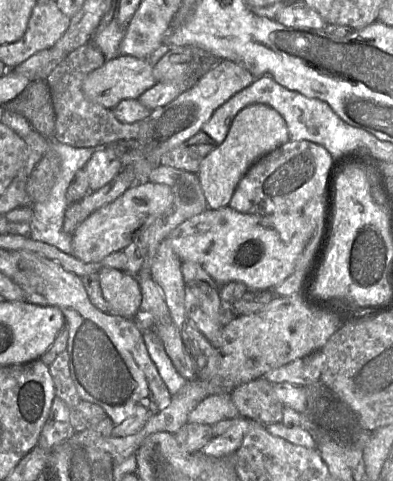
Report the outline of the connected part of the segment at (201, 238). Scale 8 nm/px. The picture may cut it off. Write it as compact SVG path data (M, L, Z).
M227 205L189 218L167 238L181 262L199 264L218 286L241 282L249 291L263 291L272 290L293 273L311 234L312 225L302 213L246 214Z

